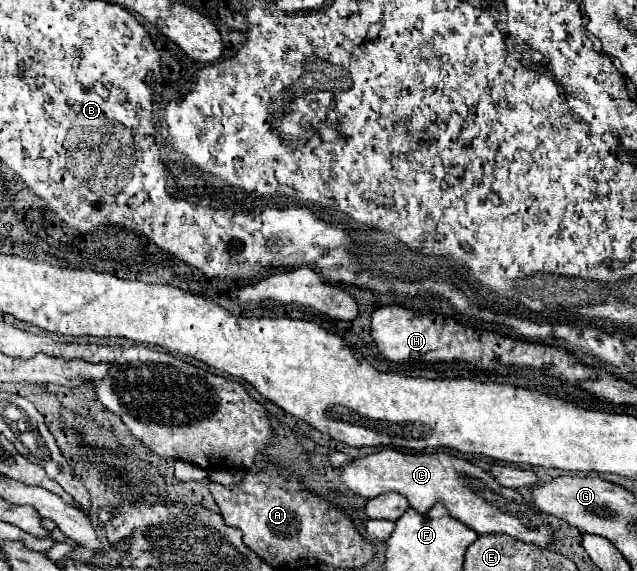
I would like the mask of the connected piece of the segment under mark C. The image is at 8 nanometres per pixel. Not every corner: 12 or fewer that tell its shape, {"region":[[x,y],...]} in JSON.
{"region":[[384,448],[340,466],[366,500],[442,502],[478,534],[540,548],[550,526],[532,502],[452,454]]}

